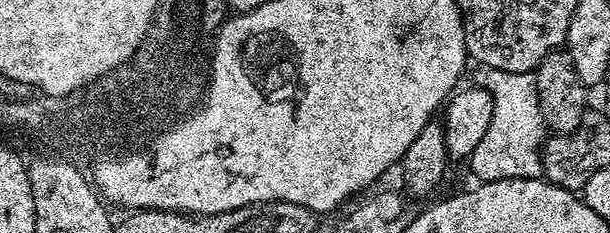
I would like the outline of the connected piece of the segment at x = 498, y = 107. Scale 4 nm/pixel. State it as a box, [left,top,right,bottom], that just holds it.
[469,71,545,183]

